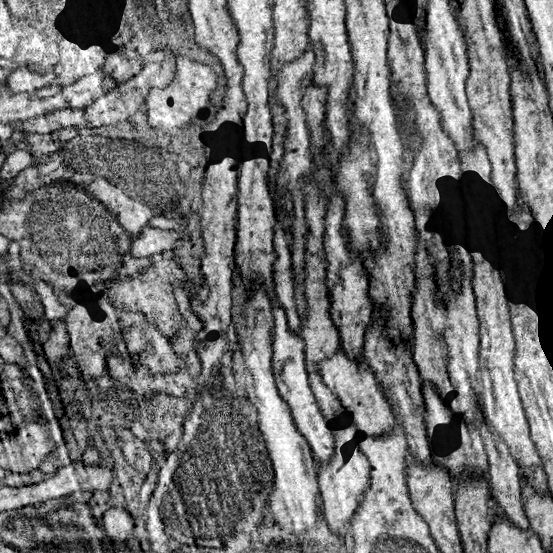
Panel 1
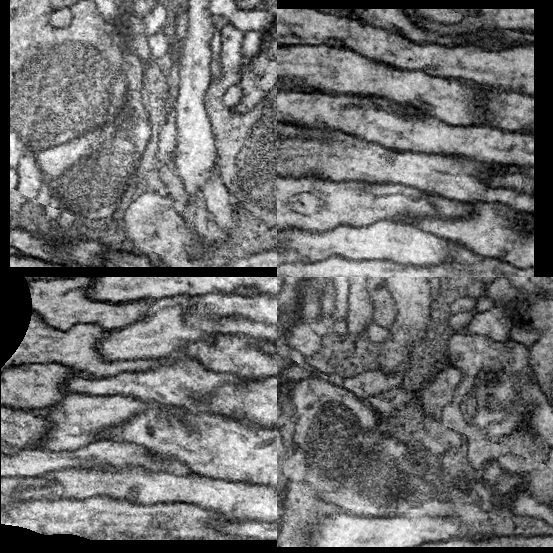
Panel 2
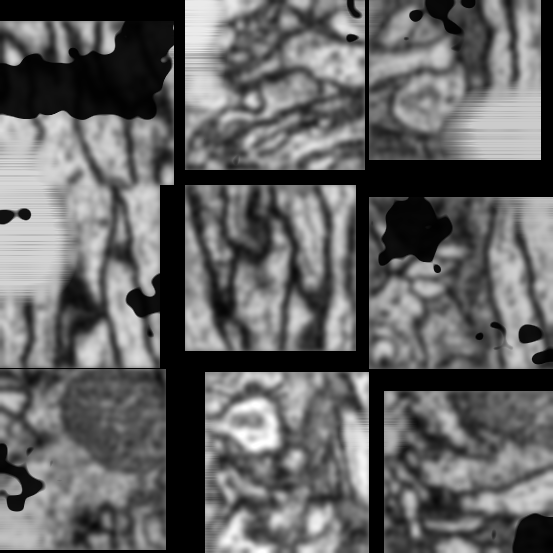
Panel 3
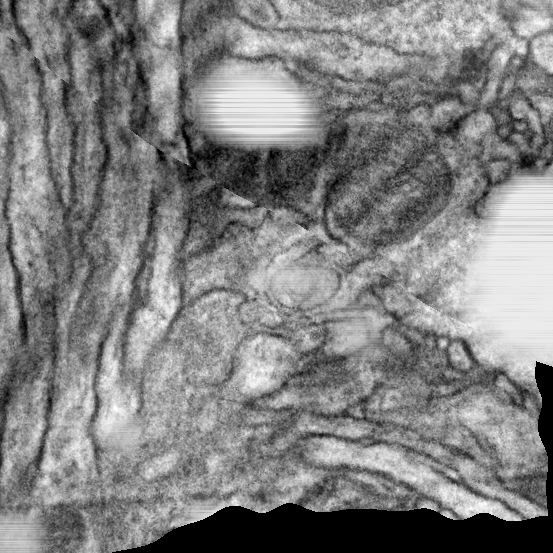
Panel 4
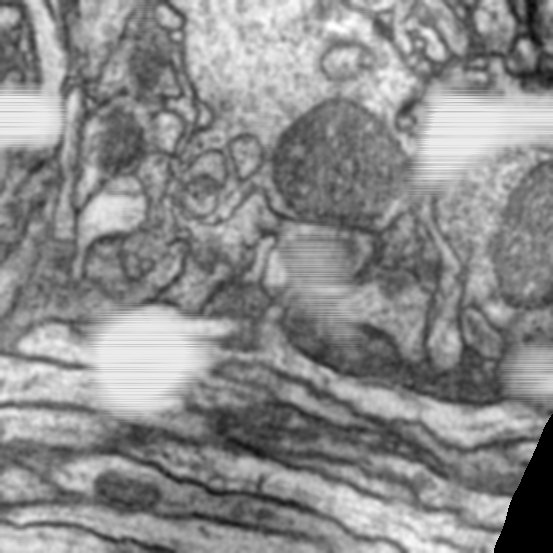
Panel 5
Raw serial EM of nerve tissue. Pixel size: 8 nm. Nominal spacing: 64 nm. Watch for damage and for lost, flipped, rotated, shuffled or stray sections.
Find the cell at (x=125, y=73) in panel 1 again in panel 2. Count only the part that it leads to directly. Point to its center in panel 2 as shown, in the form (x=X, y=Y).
(x=216, y=197)

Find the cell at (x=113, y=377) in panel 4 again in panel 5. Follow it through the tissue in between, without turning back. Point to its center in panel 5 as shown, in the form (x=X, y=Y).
(x=71, y=345)

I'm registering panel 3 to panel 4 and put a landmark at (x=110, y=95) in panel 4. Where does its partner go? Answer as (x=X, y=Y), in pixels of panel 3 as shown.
(x=19, y=309)

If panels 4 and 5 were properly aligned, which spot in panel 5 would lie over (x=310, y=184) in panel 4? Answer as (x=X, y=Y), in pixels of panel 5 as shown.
(x=316, y=238)

